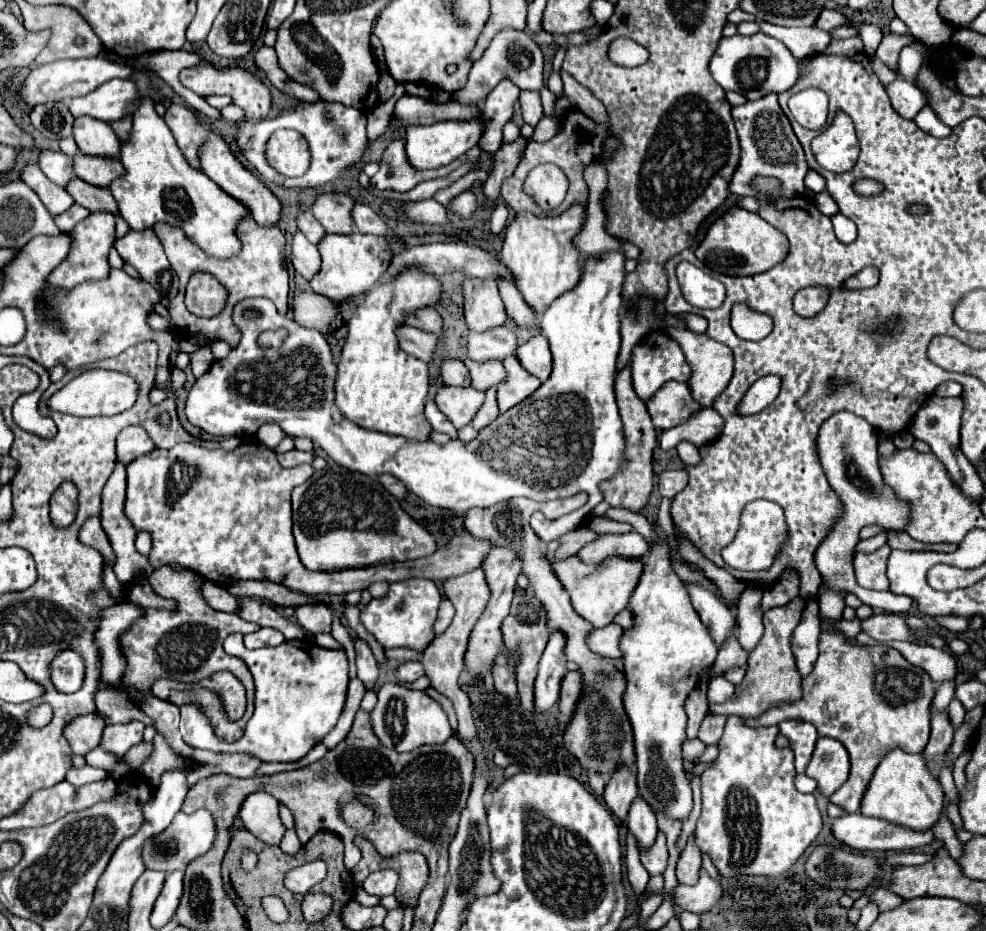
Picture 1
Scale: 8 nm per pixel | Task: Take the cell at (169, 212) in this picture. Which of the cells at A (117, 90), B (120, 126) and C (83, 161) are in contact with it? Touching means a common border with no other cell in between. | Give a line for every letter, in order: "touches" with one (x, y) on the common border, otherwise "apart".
A: touches (138, 105)
B: touches (130, 130)
C: touches (119, 177)

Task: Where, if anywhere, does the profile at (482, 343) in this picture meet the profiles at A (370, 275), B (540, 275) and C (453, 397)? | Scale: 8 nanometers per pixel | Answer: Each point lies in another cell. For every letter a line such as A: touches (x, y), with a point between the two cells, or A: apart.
A: apart
B: apart
C: apart

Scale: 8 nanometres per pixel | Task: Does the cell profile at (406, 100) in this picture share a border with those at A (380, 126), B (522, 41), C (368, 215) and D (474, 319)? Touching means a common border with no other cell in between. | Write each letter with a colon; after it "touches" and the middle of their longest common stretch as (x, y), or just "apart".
A: touches (394, 106)
B: touches (465, 102)
C: apart
D: apart

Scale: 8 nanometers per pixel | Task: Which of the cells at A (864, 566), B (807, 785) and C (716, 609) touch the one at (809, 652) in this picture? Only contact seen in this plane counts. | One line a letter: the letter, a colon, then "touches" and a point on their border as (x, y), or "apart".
A: apart
B: apart
C: apart

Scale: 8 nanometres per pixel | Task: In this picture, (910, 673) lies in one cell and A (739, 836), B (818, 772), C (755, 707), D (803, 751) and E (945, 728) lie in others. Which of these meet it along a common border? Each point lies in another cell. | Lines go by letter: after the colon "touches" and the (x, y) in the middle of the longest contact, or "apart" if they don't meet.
A: touches (755, 728)
B: touches (848, 755)
C: touches (778, 702)
D: touches (803, 720)
E: touches (929, 732)

